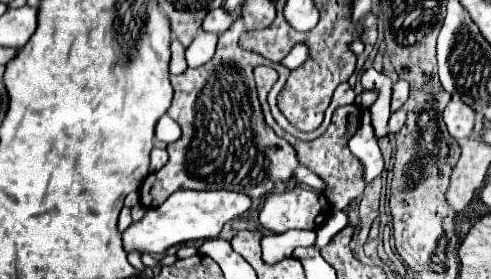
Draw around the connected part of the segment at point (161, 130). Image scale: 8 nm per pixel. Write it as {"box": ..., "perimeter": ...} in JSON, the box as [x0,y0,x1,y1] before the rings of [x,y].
{"box":[155,115,181,143],"perimeter":[[[163,115],[163,117],[157,121],[155,137],[161,139],[161,141],[165,141],[165,143],[171,143],[171,141],[175,141],[177,137],[181,137],[181,129],[179,129],[179,125],[177,125],[169,115]]]}

